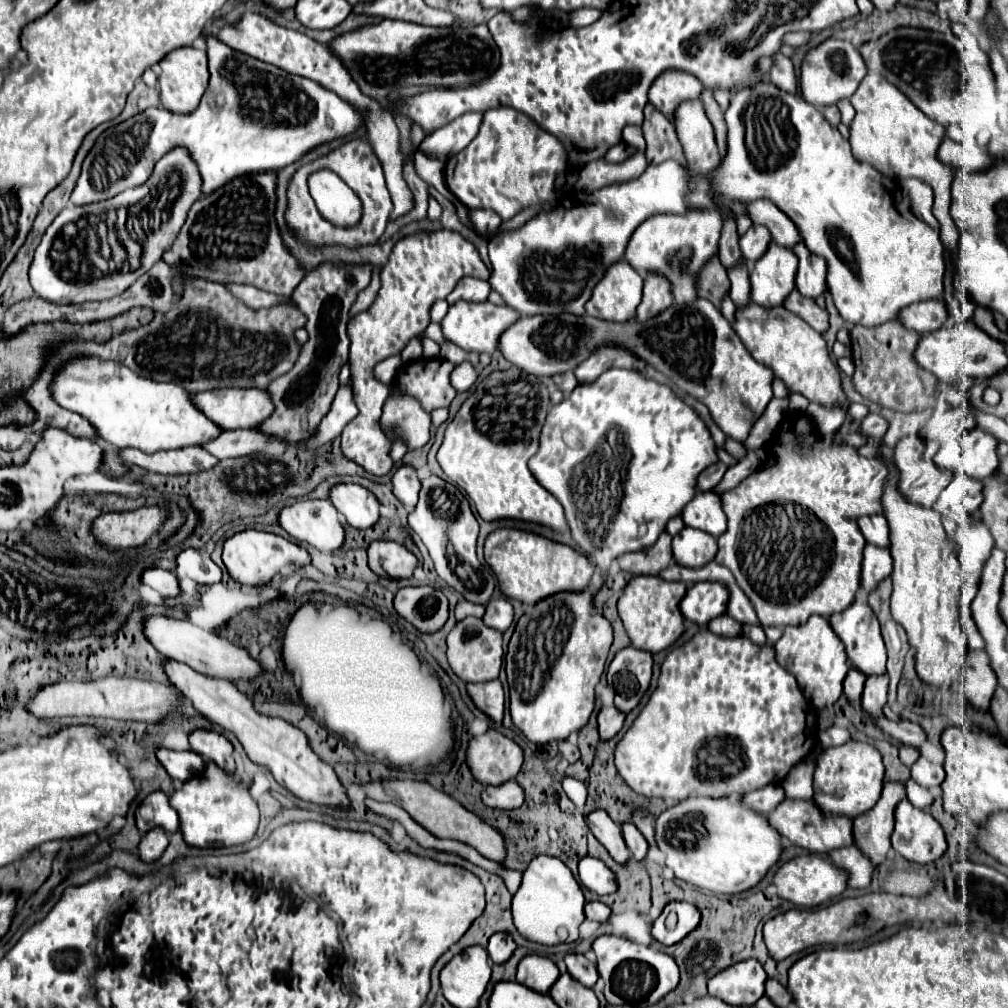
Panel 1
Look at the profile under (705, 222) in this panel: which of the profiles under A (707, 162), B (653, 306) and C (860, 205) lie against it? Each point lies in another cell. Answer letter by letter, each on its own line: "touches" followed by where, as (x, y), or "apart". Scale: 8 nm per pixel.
A: apart
B: touches (666, 281)
C: touches (664, 213)

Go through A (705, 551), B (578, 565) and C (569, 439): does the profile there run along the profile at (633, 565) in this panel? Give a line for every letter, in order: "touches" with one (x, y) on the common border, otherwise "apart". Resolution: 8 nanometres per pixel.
A: touches (671, 550)
B: apart
C: touches (638, 550)

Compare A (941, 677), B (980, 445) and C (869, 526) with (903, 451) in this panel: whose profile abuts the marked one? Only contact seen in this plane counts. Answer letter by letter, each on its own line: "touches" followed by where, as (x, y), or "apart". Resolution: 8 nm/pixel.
A: touches (902, 491)
B: touches (944, 468)
C: apart

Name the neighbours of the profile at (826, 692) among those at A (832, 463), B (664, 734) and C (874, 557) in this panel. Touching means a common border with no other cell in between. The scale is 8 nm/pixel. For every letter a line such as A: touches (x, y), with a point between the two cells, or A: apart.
A: touches (807, 620)
B: touches (795, 679)
C: apart

